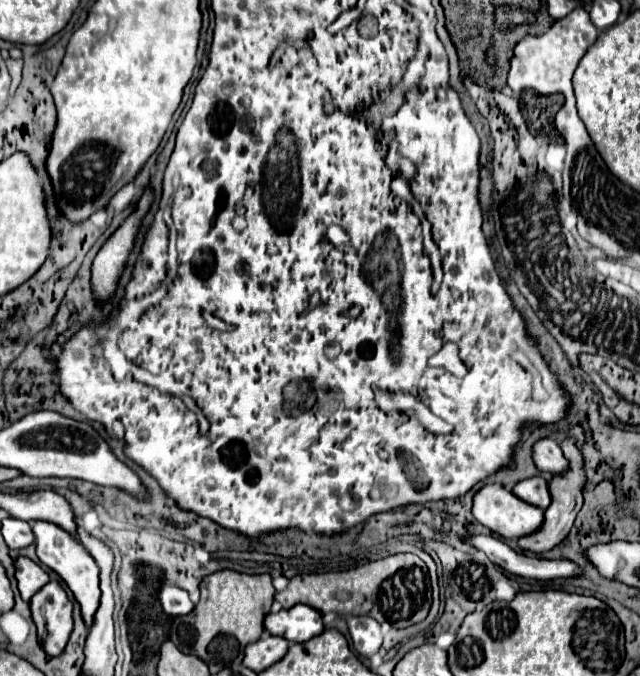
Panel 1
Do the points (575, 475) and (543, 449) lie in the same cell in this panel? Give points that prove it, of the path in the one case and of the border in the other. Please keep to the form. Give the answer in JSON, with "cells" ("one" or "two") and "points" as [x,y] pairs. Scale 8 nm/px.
{"cells":"two","points":[[552,475],[561,474],[565,469],[567,469],[568,465],[566,457],[564,456],[564,454],[562,454],[562,449],[560,448],[559,443]]}

